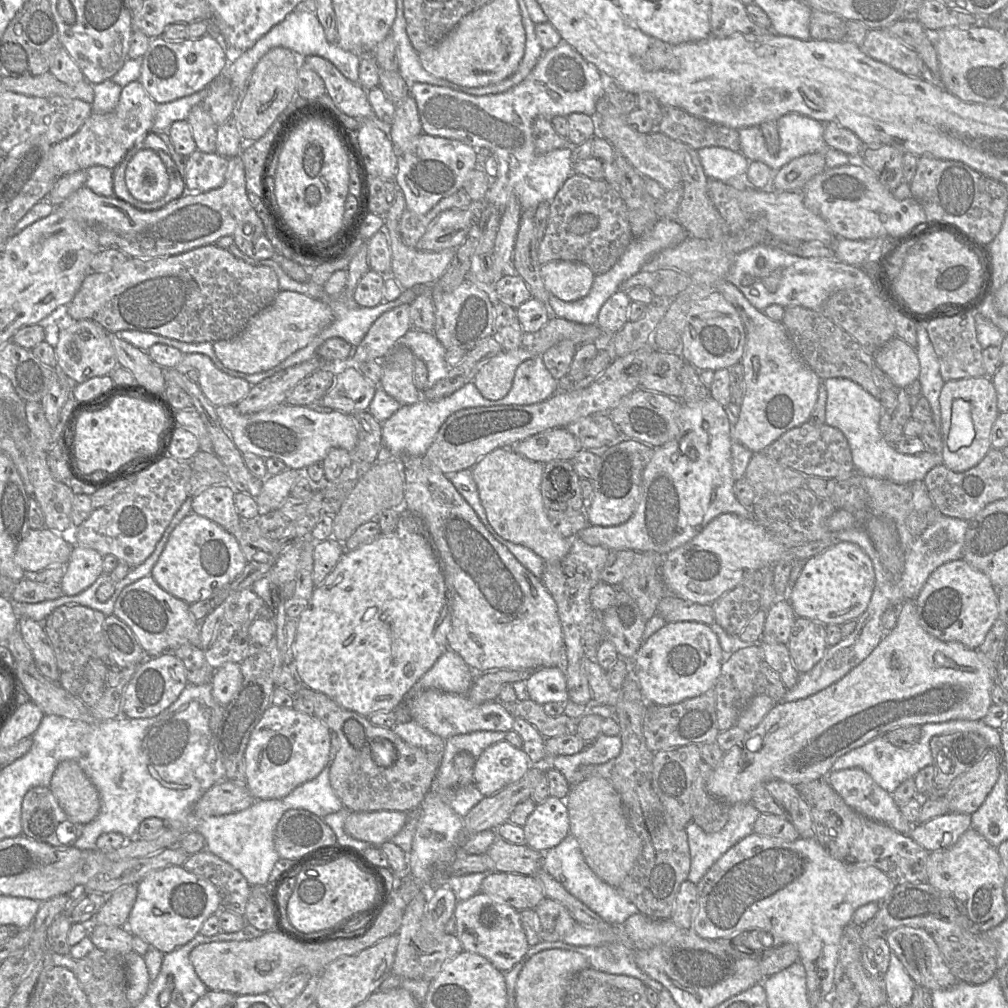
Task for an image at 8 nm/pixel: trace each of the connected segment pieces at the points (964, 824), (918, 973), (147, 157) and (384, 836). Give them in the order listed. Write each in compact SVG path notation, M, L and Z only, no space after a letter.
M947 813L912 827L909 836L928 852L951 848L971 827L971 815Z
M908 926L899 927L888 932L885 935L885 940L916 985L928 991L934 991L947 989L958 982L957 978L944 963L934 939L924 929Z
M152 149L134 154L125 169L125 183L130 194L144 203L163 198L170 184L165 164Z
M401 811L351 812L344 828L349 836L381 847L403 829L407 819L408 812Z

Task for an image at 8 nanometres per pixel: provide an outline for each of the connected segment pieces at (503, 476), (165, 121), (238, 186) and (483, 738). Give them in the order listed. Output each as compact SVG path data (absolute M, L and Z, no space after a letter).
M498 448L483 456L471 469L482 506L493 529L505 540L535 552L544 562L555 562L567 556L571 540L562 536L548 517L541 492L545 464L534 462L511 448Z
M209 86L186 97L158 104L152 130L153 133L166 132L175 121L187 120L193 106L201 104L207 94Z
M240 154L228 159L225 180L220 187L207 192L192 193L184 198L176 198L157 210L144 211L137 209L121 199L95 194L87 186L83 186L72 193L59 206L71 212L73 219L101 248L117 248L132 258L173 256L194 248L215 244L221 237L232 236L240 223L250 223L254 227L254 236L257 238L259 235L265 234L265 229L262 220L248 198L243 161Z
M475 731L455 735L445 741L445 750L435 775L433 789L427 793L418 811L418 825L412 843L412 850L408 854L409 873L421 883L424 889L447 886L453 890L457 901L465 901L481 891L482 882L488 873L478 872L445 877L445 869L459 855L486 853L499 836L496 830L484 830L474 834L466 841L461 841L463 817L453 811L447 803L447 796L449 792L458 787L458 775L454 767L455 755L467 751L477 759L487 747L505 740L505 734L506 732L502 731Z

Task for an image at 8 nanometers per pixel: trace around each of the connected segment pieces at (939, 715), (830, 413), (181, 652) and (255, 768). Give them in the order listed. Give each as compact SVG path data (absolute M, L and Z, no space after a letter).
M906 600L902 604L898 621L892 631L886 633L886 636L873 652L842 679L807 698L793 702L774 704L758 726L747 732L739 744L724 753L720 764L712 771L707 782L706 790L712 797L728 805L732 805L735 803L750 802L754 790L762 783L771 780L781 780L793 786L798 786L802 783L826 778L833 764L839 757L853 749L865 745L878 736L885 735L895 728L910 725L922 726L926 723L941 723L949 720L982 720L992 705L991 690L995 683L998 683L996 680L995 661L991 661L977 649L969 649L957 641L942 641L926 632L920 625L915 600Z
M827 378L822 382L827 391L825 424L838 428L845 435L856 472L888 479L897 484L911 484L924 480L932 468L943 464L942 452L925 450L917 454L903 454L896 451L880 430L880 418L884 411L880 400L858 383L847 378Z
M185 644L173 652L184 664L187 682L196 686L212 683L214 669L199 646Z
M271 705L252 731L245 750L246 786L255 800L283 798L322 772L330 748L331 731L315 715Z

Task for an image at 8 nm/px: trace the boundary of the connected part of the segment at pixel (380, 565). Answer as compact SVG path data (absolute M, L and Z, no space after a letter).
M399 509L396 529L390 534L379 534L373 540L352 550L345 551L325 580L314 588L305 609L298 617L294 647L294 665L304 682L313 691L327 695L341 707L356 712L362 716L381 711L393 711L409 695L417 681L434 665L437 659L448 649L447 636L451 629L451 607L448 601L448 589L442 576L442 565L431 534L424 521L416 514Z

